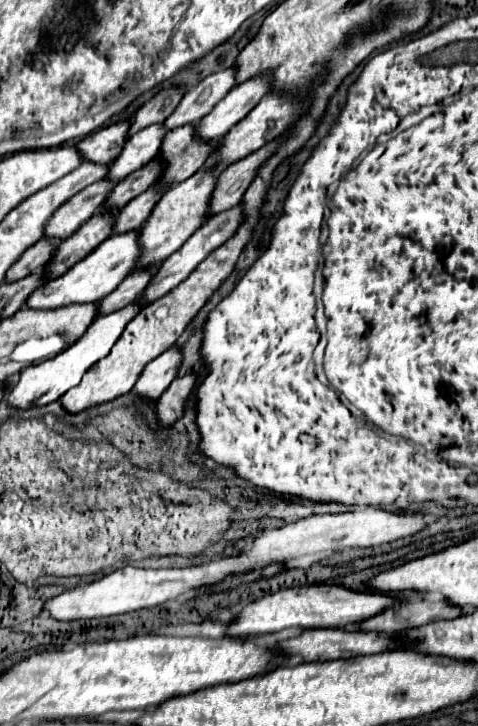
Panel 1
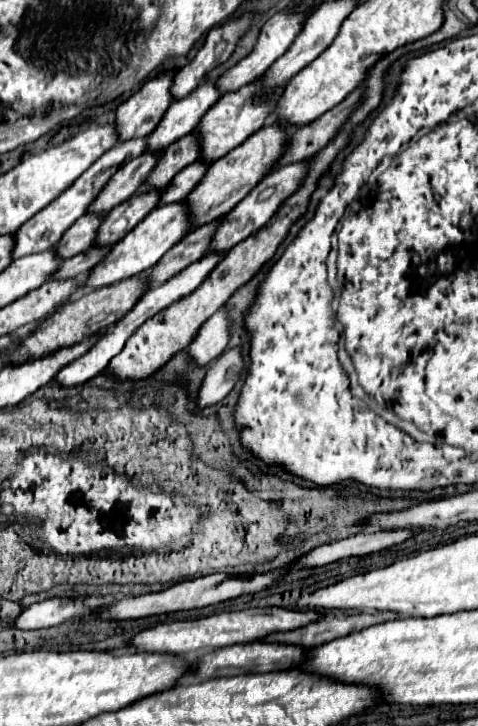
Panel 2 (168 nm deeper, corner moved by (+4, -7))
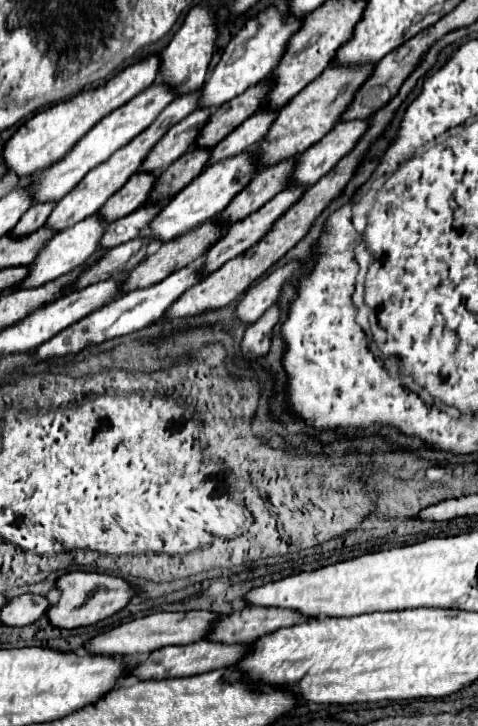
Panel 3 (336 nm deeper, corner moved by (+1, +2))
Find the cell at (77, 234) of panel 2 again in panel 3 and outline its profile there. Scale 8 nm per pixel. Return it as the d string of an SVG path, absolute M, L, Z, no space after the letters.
M154 172L134 174L134 178L130 178L130 182L126 182L126 186L122 186L122 190L118 190L118 194L114 194L106 202L106 206L102 206L102 210L106 210L106 214L110 214L110 222L124 218L124 214L132 214L142 204L146 204L148 196L156 184L156 178L158 176Z

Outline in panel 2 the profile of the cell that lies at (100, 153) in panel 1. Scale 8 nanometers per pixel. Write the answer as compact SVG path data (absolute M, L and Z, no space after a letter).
M163 73L163 75L147 81L135 95L131 95L131 97L117 109L117 113L115 113L115 131L117 131L119 143L147 137L147 135L157 127L159 119L163 117L163 111L167 111L167 107L171 105L171 95L169 95L171 79L173 79L173 73Z

